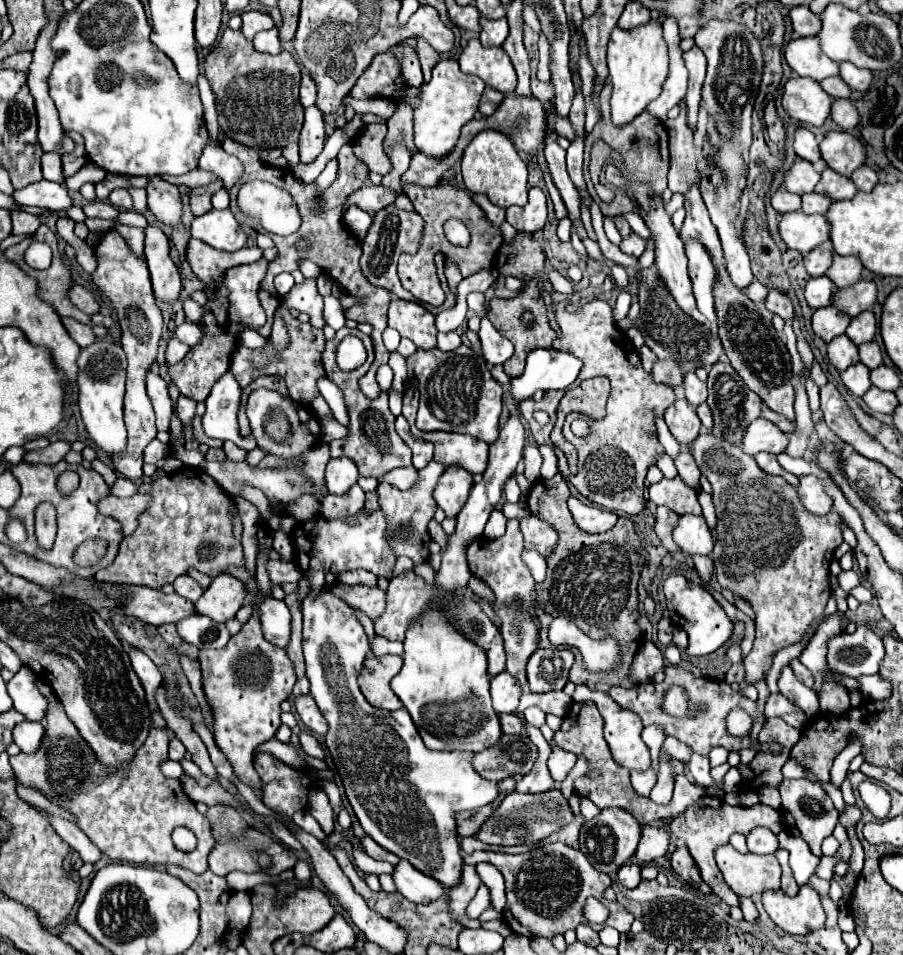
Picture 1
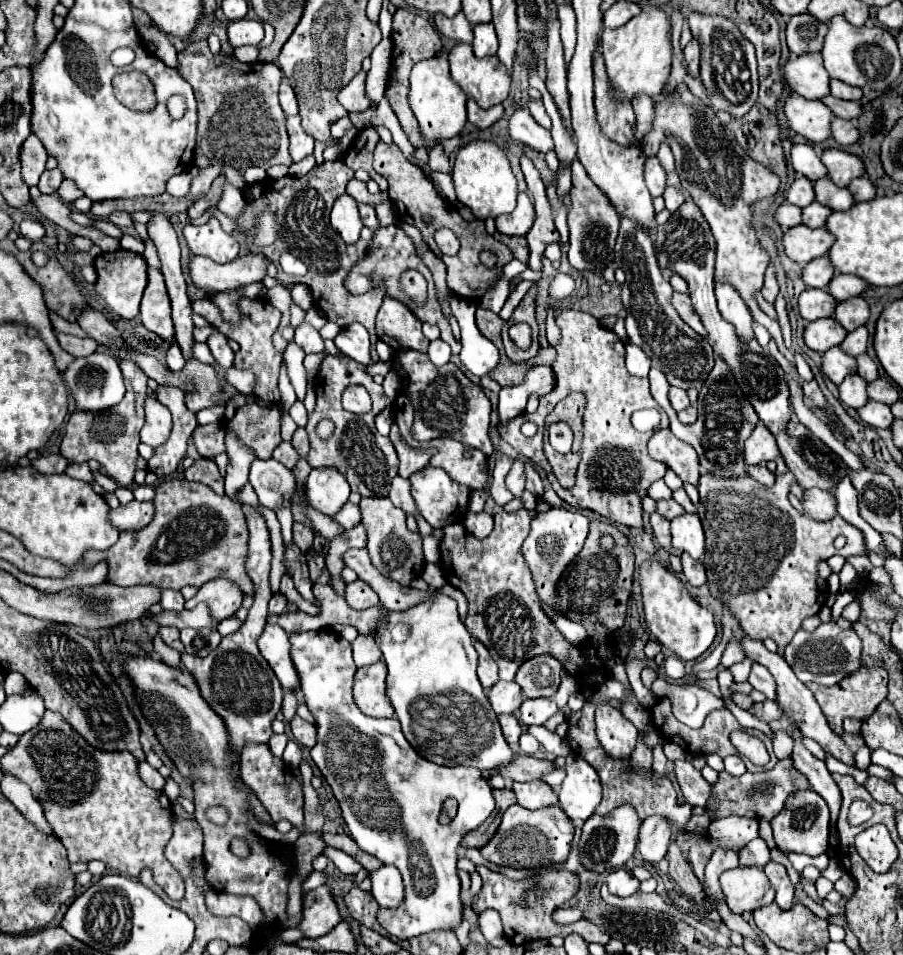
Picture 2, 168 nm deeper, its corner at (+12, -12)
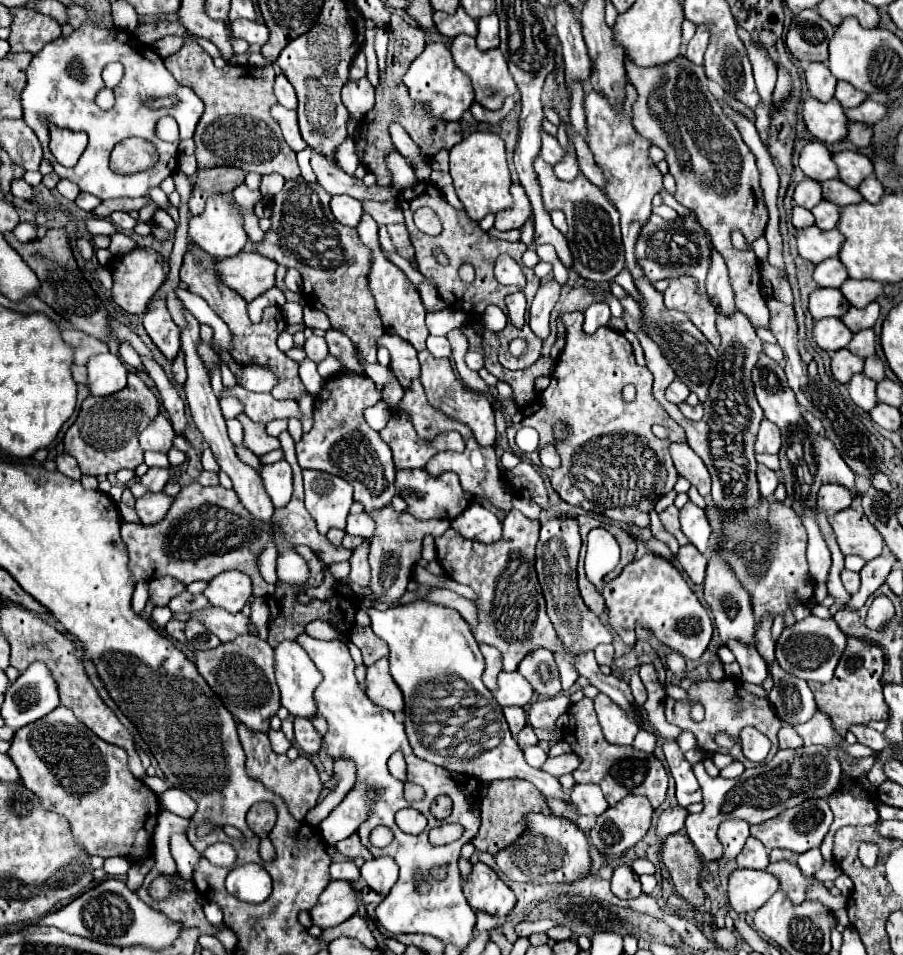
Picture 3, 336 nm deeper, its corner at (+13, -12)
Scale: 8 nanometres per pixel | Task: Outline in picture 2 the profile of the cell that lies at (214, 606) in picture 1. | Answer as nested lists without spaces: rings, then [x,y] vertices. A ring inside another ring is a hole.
[[[217,578],[207,582],[203,588],[199,588],[197,596],[185,602],[185,608],[195,608],[199,602],[207,604],[211,610],[211,618],[215,622],[221,622],[225,618],[231,618],[243,600],[243,592],[229,580]]]

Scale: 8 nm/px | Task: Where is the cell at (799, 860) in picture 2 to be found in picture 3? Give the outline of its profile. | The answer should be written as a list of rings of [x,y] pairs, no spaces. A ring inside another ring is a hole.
[[[812,848],[798,856],[798,866],[806,876],[812,876],[816,870],[820,870],[823,863],[824,859],[819,848]]]

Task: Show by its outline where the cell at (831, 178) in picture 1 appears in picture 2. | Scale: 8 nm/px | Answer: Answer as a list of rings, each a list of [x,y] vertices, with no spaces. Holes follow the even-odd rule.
[[[821,178],[813,182],[813,188],[815,188],[815,200],[831,210],[849,210],[851,204],[855,204],[849,190],[837,188],[829,178]]]

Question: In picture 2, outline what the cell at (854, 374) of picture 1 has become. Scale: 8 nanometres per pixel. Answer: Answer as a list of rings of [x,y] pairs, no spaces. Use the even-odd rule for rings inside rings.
[[[851,374],[847,376],[841,384],[839,384],[839,400],[843,404],[847,404],[849,408],[861,408],[869,398],[865,392],[867,382],[859,376],[859,374]]]

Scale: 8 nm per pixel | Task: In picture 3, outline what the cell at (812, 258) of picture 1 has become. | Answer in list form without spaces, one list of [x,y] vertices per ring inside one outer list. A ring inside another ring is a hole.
[[[828,258],[820,264],[816,264],[814,270],[814,280],[820,286],[828,286],[828,288],[840,288],[846,280],[848,280],[848,272],[844,268],[844,264],[840,262],[840,258]]]

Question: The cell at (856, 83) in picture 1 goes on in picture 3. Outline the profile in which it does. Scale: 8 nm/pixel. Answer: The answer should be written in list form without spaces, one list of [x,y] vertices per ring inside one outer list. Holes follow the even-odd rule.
[[[838,82],[836,86],[836,100],[844,106],[844,108],[856,108],[858,104],[862,104],[868,98],[866,92],[856,90],[852,84],[848,82]]]

